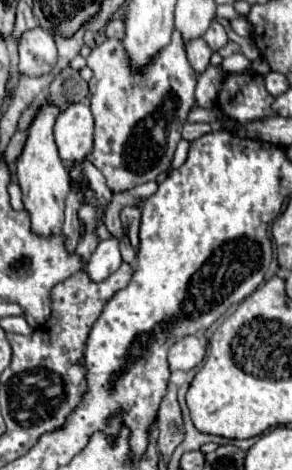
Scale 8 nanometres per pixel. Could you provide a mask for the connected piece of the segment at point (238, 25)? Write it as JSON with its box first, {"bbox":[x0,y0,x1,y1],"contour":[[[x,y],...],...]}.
{"bbox":[230,17,252,37],"contour":[[[239,17],[238,19],[232,20],[230,27],[232,27],[234,33],[238,33],[240,36],[248,37],[250,33],[252,33],[252,25],[250,25],[245,17]]]}

